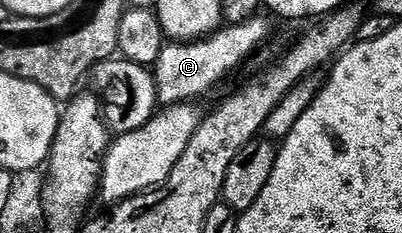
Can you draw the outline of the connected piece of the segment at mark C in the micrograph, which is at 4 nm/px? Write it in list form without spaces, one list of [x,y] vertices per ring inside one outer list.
[[[253,16],[245,22],[225,25],[215,34],[194,42],[169,41],[154,65],[157,103],[188,104],[196,100],[192,98],[210,93],[231,70],[238,69],[267,40],[272,26],[260,17]]]

